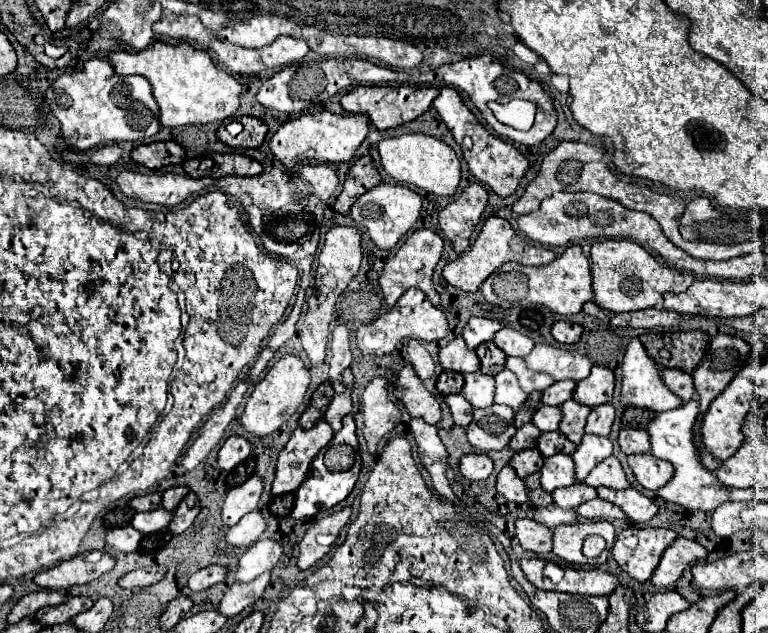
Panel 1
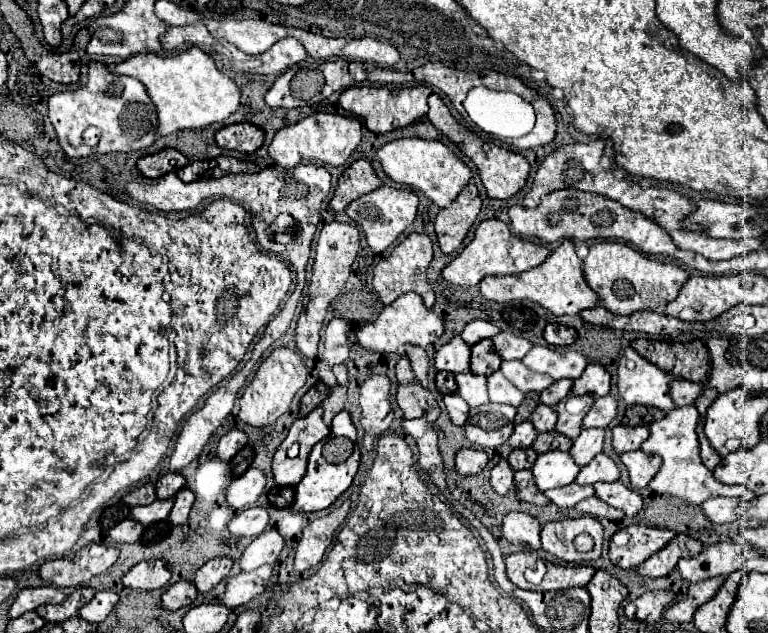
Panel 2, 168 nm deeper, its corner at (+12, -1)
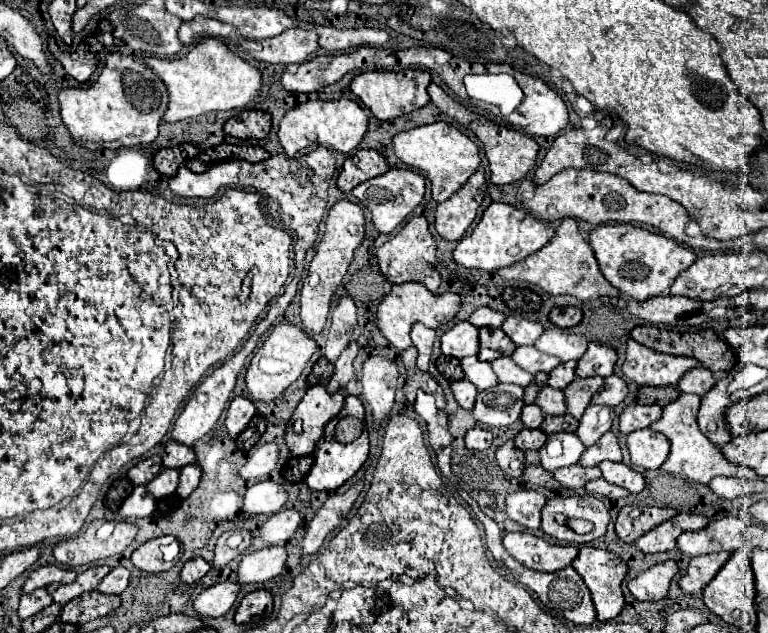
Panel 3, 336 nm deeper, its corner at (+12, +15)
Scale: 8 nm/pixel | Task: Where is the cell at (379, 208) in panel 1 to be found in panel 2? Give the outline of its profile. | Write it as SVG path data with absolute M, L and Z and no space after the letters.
M380 186L378 190L356 198L346 208L346 214L366 232L368 246L378 254L388 250L394 244L394 240L414 222L416 212L418 212L418 196L408 188L398 190L390 186Z

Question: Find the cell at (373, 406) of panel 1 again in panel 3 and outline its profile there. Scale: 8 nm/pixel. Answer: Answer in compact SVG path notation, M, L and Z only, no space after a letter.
M370 356L362 366L360 380L364 388L364 398L372 408L374 428L380 428L394 404L398 368L392 360L386 360L382 356Z

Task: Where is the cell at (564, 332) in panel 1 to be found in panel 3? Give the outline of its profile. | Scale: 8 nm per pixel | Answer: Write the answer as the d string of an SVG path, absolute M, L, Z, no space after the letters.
M552 308L550 312L550 322L556 324L558 328L572 328L582 320L582 310L580 308Z

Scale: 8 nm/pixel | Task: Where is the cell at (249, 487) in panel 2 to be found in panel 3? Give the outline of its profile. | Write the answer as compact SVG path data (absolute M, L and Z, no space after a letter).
M264 444L254 450L254 454L248 458L248 462L240 468L240 478L244 480L264 480L272 468L278 462L278 446L276 444Z

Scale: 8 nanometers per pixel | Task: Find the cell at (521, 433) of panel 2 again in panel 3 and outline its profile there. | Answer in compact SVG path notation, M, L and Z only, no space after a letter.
M530 404L530 406L522 408L520 420L522 420L524 428L540 428L540 424L544 420L544 414L542 414L542 410L536 404Z

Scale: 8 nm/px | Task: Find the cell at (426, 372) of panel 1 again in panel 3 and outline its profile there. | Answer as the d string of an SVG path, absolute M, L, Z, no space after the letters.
M414 324L412 326L412 342L418 348L418 368L422 372L428 370L428 362L430 362L430 354L432 354L432 344L436 338L436 332L422 326L422 324Z

